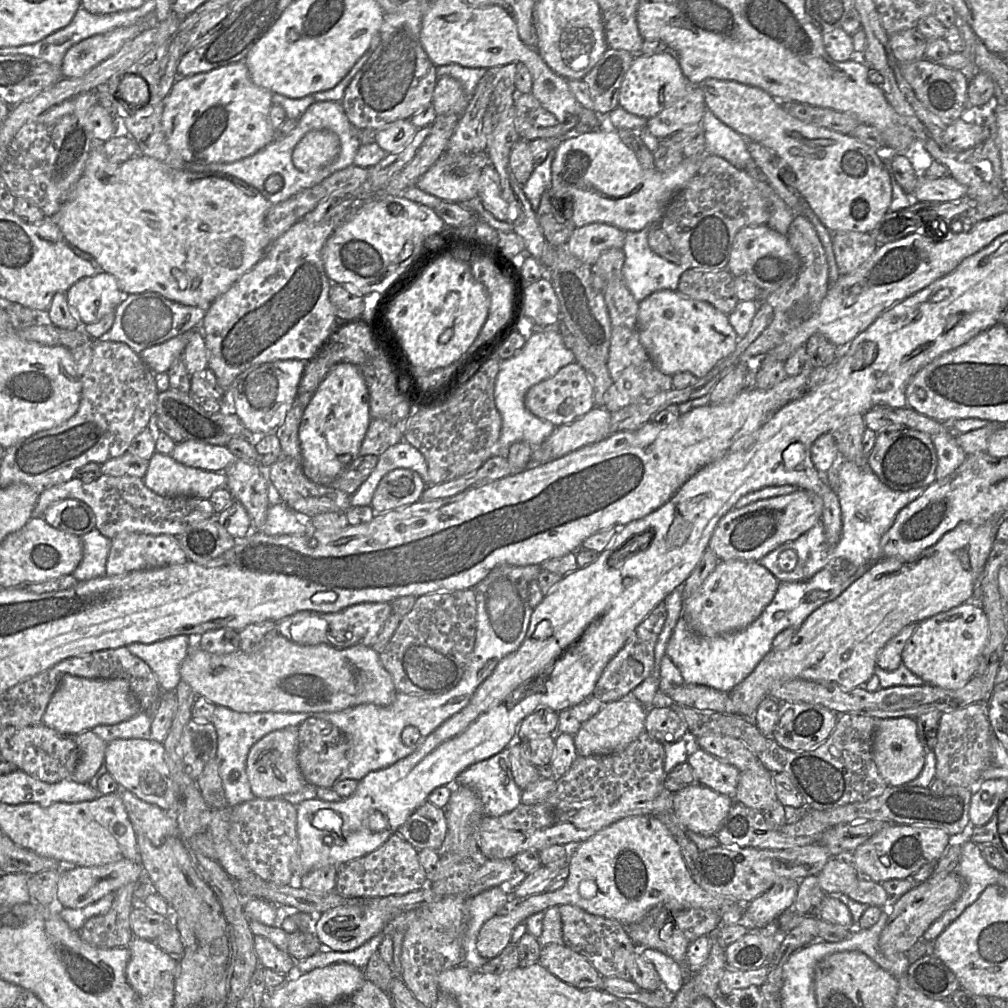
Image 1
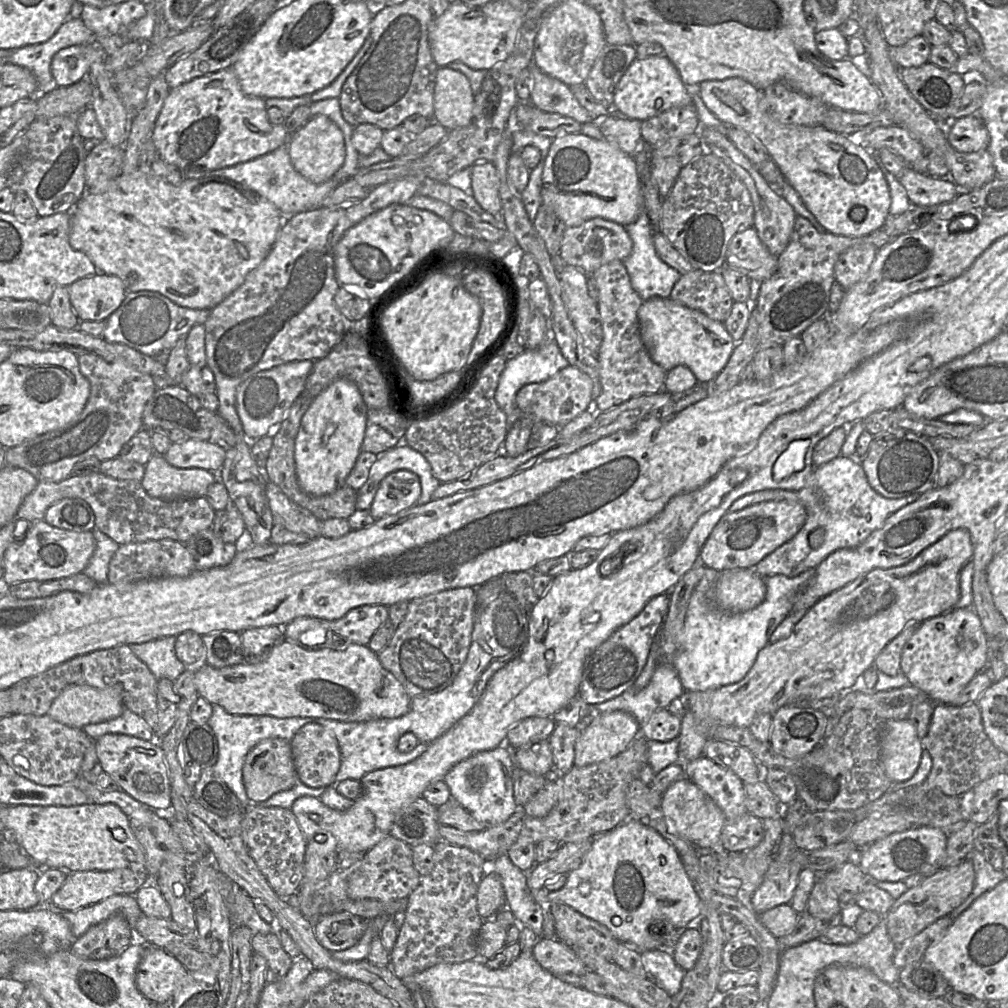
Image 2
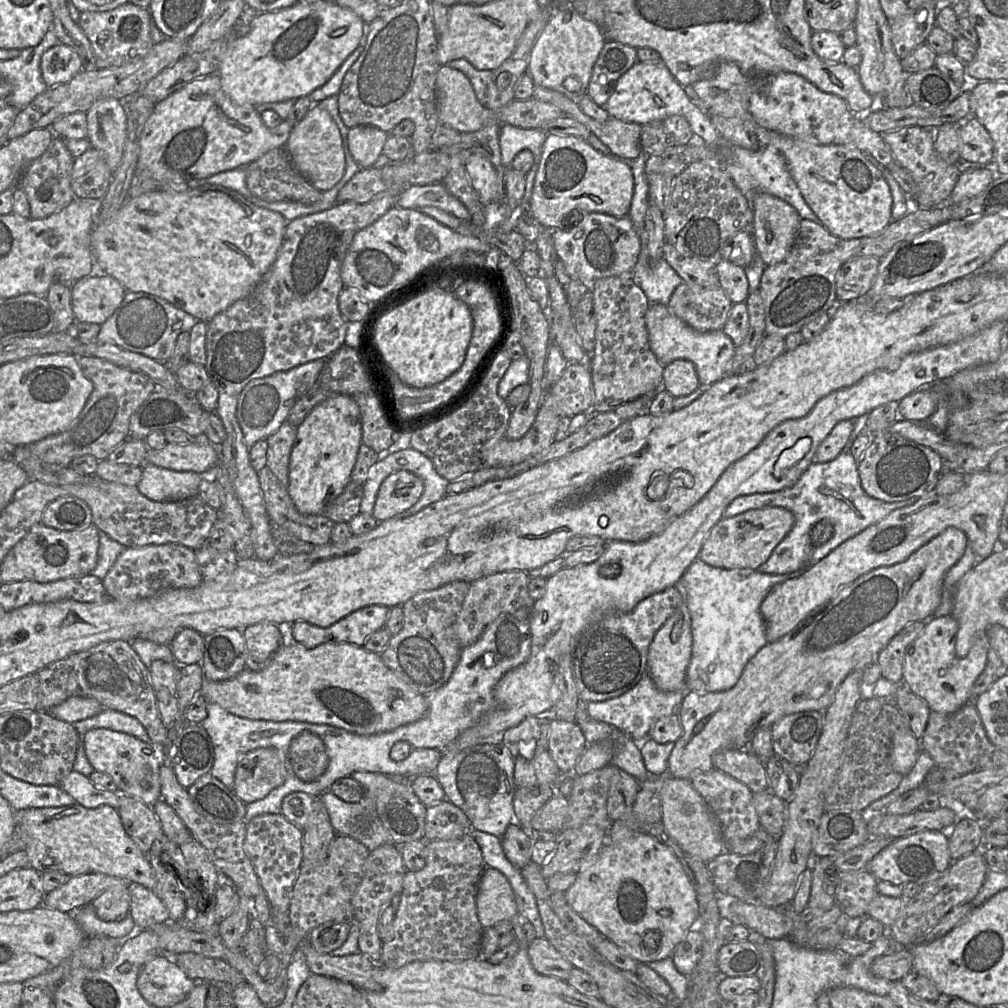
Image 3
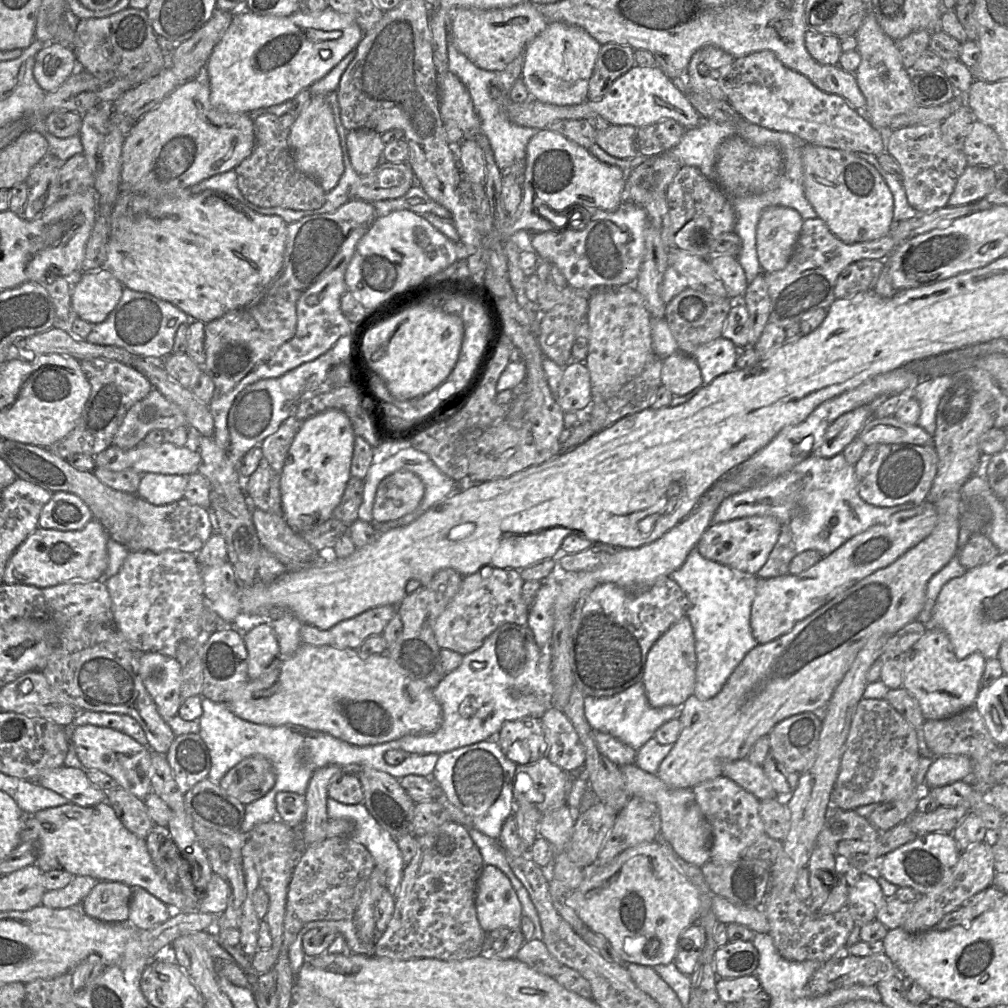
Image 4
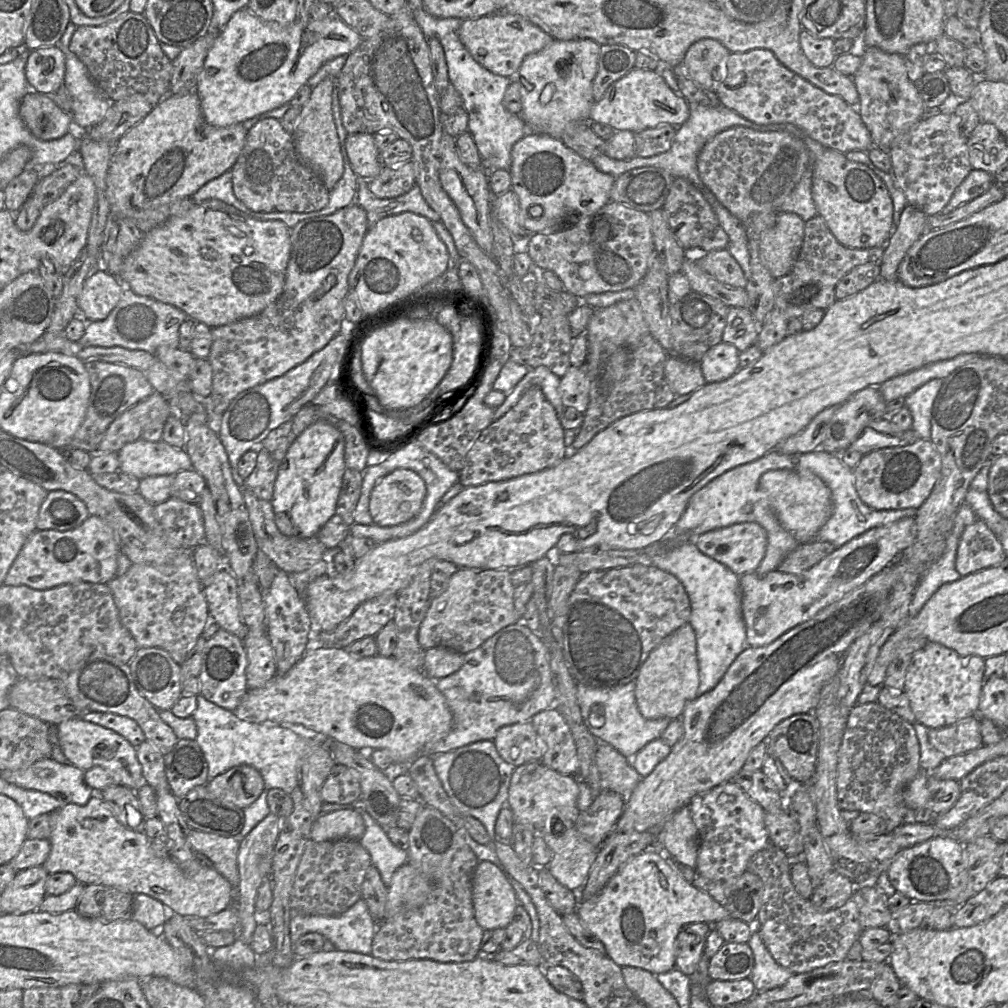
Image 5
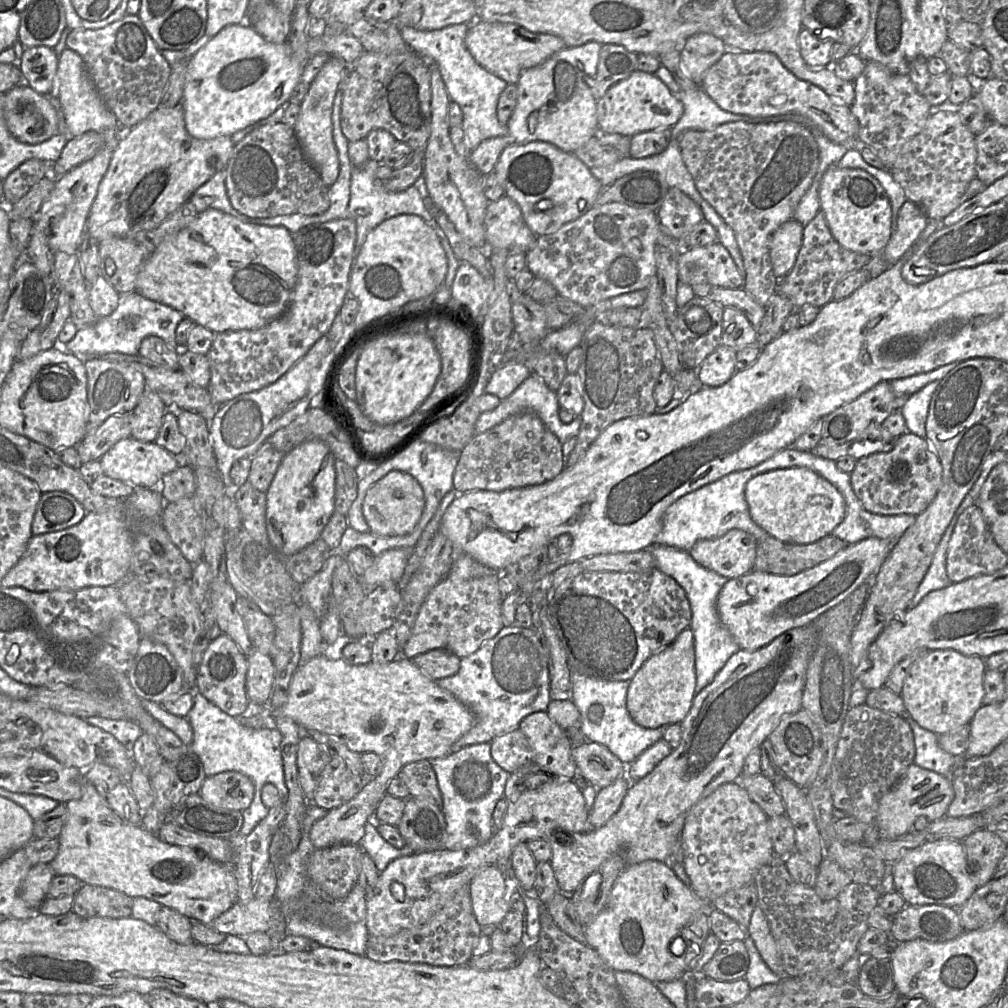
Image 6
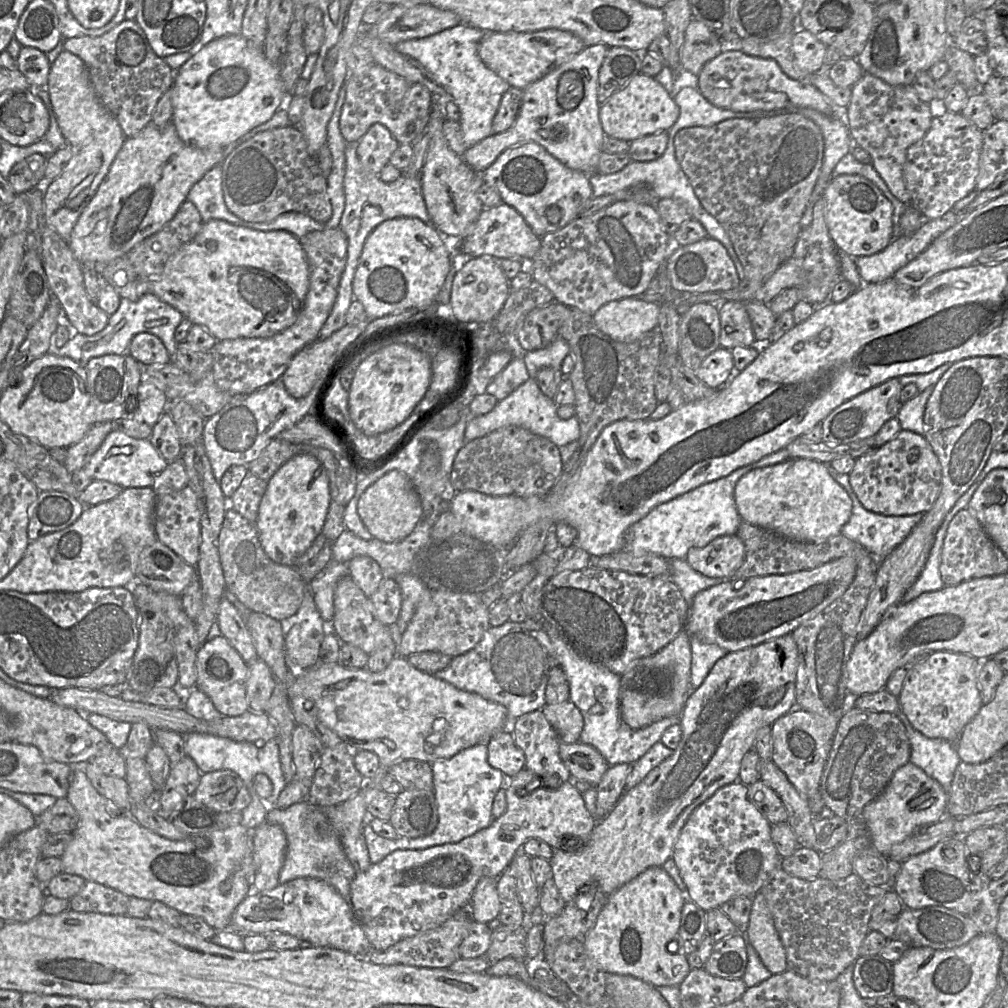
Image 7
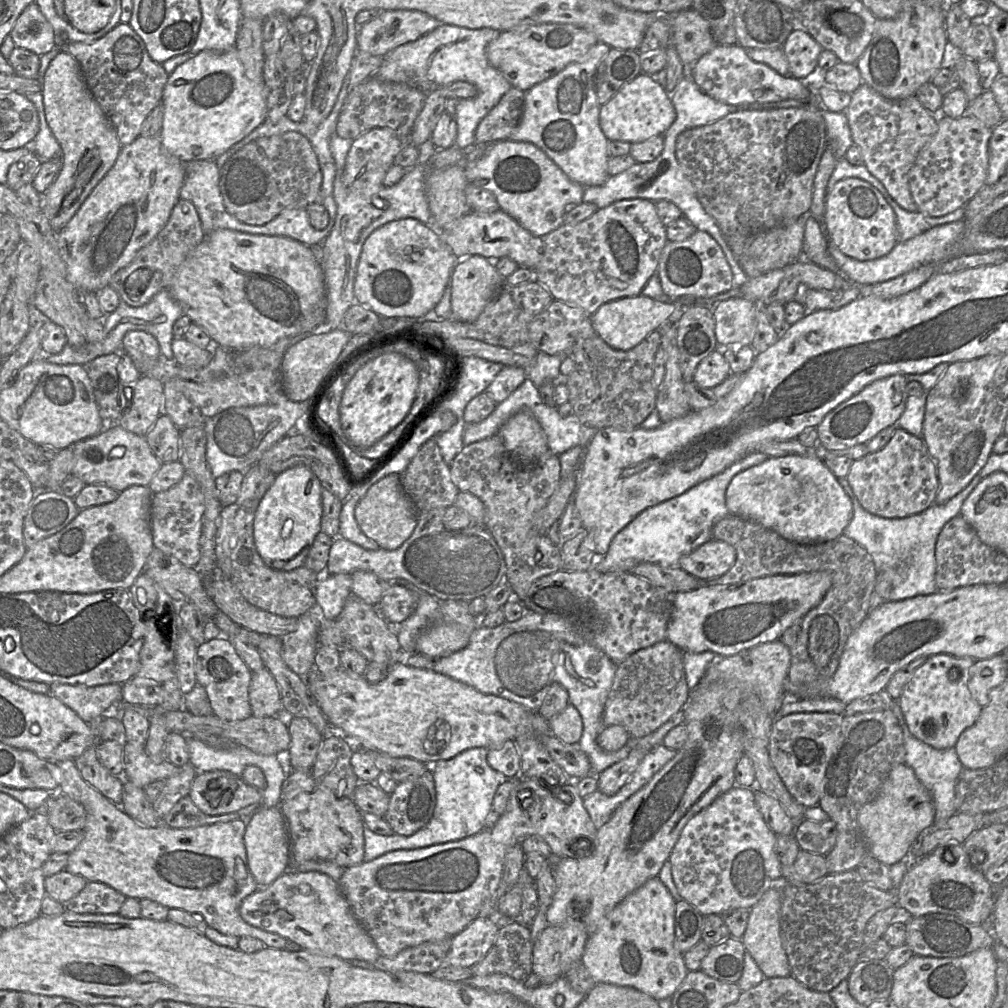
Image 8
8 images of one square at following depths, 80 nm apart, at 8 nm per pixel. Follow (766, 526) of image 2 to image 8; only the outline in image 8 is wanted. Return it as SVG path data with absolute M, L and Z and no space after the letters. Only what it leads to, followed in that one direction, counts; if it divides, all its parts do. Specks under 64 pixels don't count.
M711 539L682 557L678 566L701 583L726 574L735 564L736 550L730 544Z

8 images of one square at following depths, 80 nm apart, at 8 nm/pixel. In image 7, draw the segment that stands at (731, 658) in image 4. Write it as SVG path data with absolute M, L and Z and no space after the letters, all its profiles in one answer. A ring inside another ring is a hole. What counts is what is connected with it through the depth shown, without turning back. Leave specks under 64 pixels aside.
M670 559L668 561L670 564L669 577L679 587L688 604L691 604L699 592L724 581L724 579L700 574L688 564L686 559ZM691 637L691 684L692 691L698 689L716 662L728 652L713 643L706 643L698 638Z

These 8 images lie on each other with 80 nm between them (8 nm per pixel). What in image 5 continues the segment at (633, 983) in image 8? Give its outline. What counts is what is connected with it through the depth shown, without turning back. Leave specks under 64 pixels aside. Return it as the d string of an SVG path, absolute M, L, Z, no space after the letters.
M659 847L631 857L594 896L580 900L577 914L620 967L632 966L655 976L676 967L675 941L687 925L714 925L725 909L707 892L688 882L668 853Z

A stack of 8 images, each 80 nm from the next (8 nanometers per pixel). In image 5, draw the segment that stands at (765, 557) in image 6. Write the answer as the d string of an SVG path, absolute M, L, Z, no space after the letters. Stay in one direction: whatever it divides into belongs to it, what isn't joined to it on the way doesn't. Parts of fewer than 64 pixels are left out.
M810 541L800 544L787 555L778 567L778 571L788 574L799 574L817 565L836 550L828 541Z

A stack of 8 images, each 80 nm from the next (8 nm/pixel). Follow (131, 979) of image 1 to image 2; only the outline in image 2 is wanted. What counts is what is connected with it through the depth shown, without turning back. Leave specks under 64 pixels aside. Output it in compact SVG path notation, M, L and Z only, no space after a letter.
M148 946L137 966L135 982L141 994L151 1002L167 1003L185 984L187 973L165 949Z

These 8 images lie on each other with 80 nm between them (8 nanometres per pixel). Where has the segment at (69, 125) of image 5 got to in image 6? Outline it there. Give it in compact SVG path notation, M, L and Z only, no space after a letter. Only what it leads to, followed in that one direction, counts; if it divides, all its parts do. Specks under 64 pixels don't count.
M25 84L3 94L3 117L18 141L35 145L58 134L58 112L49 97Z

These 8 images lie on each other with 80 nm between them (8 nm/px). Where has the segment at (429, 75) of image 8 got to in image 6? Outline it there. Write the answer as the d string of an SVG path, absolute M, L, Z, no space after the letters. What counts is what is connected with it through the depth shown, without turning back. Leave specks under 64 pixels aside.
M471 23L453 24L438 30L417 30L412 27L403 27L400 32L403 41L412 51L438 67L449 97L462 110L461 128L465 133L467 146L473 150L485 139L507 134L507 125L501 125L497 119L497 104L501 92L508 83L479 65L466 48L465 37L470 25Z

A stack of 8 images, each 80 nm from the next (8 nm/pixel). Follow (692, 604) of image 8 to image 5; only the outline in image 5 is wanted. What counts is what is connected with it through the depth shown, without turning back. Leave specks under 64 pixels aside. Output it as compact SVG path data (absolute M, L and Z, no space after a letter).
M905 517L886 526L876 527L837 548L817 565L799 573L788 574L778 570L760 575L756 571L740 576L741 609L750 647L767 646L794 627L812 619L821 610L840 600L846 594L891 564L915 540L914 517Z

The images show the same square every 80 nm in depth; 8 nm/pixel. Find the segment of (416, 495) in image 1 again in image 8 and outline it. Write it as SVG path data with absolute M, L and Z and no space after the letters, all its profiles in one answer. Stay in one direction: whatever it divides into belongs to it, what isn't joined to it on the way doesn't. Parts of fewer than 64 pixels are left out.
M390 474L373 484L356 505L354 515L361 531L385 550L399 548L418 522L418 512L402 487L399 474Z

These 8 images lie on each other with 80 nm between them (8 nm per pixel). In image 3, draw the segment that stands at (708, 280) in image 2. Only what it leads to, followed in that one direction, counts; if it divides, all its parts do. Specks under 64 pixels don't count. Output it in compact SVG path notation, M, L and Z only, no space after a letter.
M680 284L671 295L668 308L700 332L722 330L733 303L721 286L709 289L696 284Z

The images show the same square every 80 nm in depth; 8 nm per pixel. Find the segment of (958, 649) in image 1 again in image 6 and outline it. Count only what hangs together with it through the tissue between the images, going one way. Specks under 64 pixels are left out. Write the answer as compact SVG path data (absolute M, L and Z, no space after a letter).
M934 649L911 666L904 680L901 697L907 713L924 729L936 735L969 724L983 705L985 659L953 649Z

